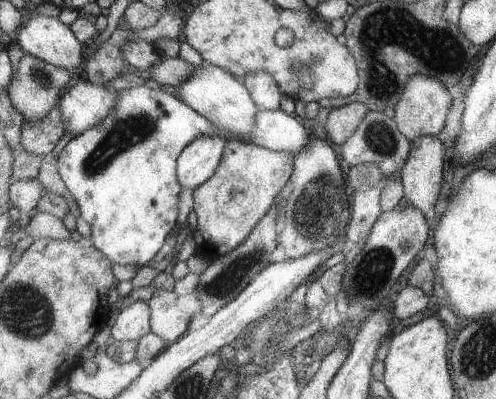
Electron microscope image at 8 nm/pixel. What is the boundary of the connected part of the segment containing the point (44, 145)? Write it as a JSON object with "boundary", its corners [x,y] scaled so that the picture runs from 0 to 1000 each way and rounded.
{"boundary":[[[109,268],[105,283],[97,283],[85,303],[48,303],[44,323],[44,368],[52,383],[69,383],[77,393],[101,393],[117,353],[129,343],[133,313],[125,308],[125,278],[121,268]]]}

